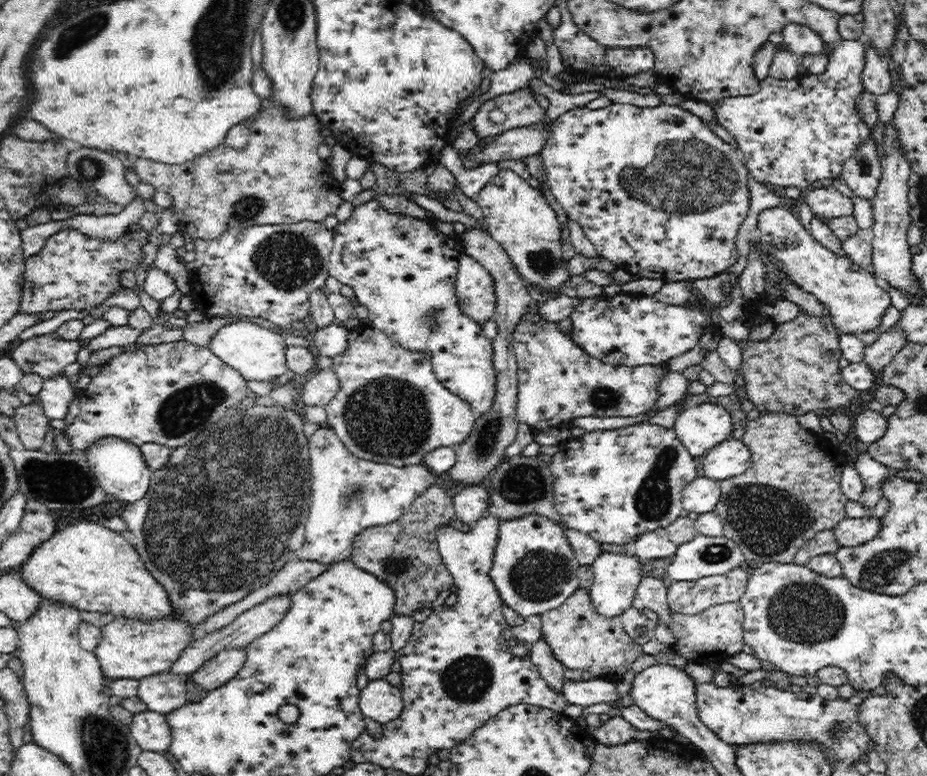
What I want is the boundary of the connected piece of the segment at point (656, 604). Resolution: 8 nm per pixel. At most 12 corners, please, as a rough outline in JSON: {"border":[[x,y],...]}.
{"border":[[641,577],[632,607],[655,621],[654,638],[672,647],[667,577]]}

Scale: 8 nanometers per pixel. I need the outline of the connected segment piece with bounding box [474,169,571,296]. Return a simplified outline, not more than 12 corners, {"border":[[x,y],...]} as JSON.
{"border":[[501,169],[474,201],[525,286],[571,274],[540,190]]}

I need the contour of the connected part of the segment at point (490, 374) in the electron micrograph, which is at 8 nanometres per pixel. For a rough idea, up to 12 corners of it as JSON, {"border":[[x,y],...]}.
{"border":[[374,199],[330,275],[438,381],[492,408],[492,340],[458,308],[461,240]]}

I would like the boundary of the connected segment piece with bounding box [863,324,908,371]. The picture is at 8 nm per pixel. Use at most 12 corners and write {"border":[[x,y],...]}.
{"border":[[895,324],[865,345],[864,364],[880,370],[908,343]]}

